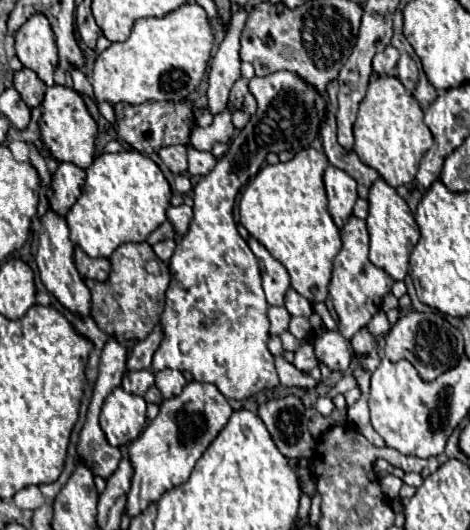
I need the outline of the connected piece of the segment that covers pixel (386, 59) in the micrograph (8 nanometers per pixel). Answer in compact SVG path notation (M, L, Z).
M388 46L386 50L382 50L374 56L374 60L372 60L374 72L376 74L390 74L396 68L398 58L400 58L400 52L394 46Z

